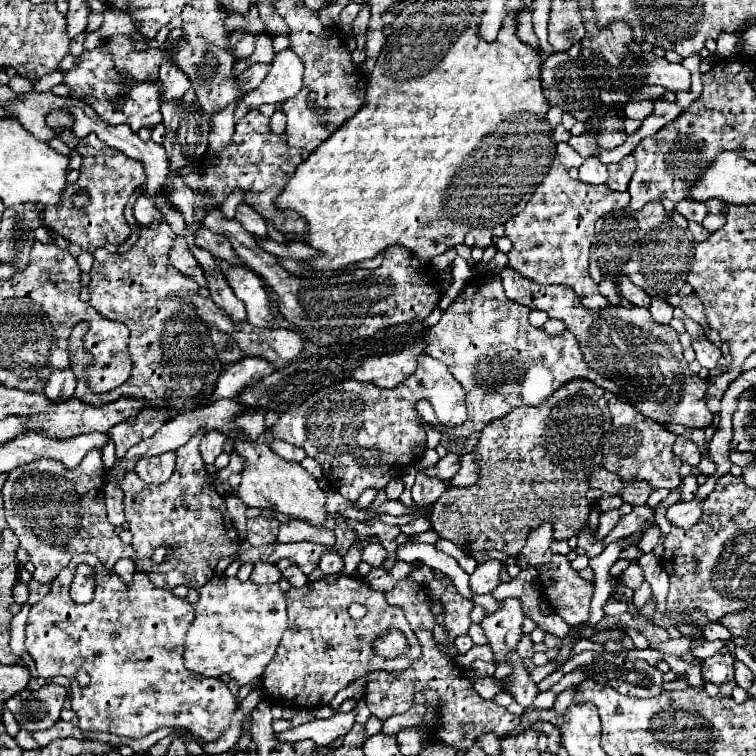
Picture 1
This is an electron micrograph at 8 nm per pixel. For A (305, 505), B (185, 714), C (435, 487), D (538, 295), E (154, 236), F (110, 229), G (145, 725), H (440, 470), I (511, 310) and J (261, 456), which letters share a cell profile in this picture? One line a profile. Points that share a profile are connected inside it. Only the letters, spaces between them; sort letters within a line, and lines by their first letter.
A J
B G
C
D
E
F
H
I

